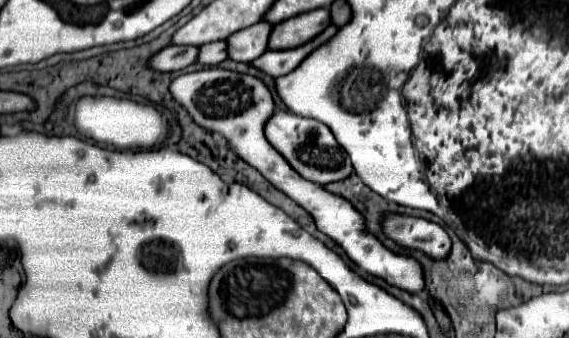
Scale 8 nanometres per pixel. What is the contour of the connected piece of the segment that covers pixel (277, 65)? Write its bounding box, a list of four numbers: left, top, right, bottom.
[252,25,338,77]

